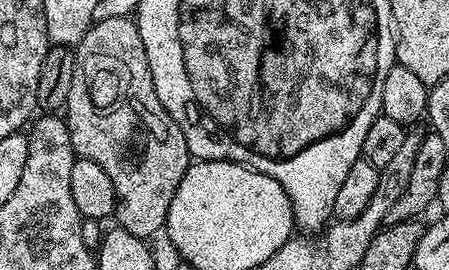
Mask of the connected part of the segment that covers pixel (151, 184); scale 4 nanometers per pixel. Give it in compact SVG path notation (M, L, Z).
M127 16L95 21L83 35L82 41L76 46L74 70L72 71L72 91L68 91L68 99L64 106L64 120L70 129L70 142L75 154L81 159L92 159L92 163L100 163L100 167L104 167L108 179L112 179L112 187L116 191L118 200L114 208L114 217L121 229L143 239L150 239L153 233L161 234L166 228L168 207L172 207L172 195L176 195L176 187L180 187L180 179L184 179L186 170L192 164L192 158L188 151L188 143L184 139L184 131L180 131L180 127L168 115L168 111L164 111L164 107L156 95L156 87L152 83L152 71L148 67L148 55L144 51L144 39L140 39L137 20Z

